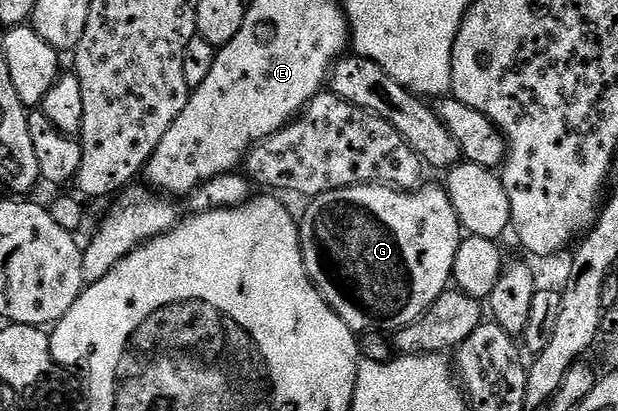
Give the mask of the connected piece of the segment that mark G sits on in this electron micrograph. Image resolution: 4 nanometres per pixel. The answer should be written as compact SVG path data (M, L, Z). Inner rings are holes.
M424 183L414 190L388 188L385 184L354 184L314 197L299 224L303 265L325 302L355 333L374 328L398 330L421 318L452 283L454 258L465 233L442 183Z

